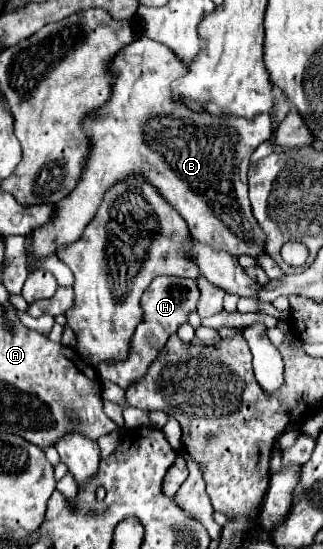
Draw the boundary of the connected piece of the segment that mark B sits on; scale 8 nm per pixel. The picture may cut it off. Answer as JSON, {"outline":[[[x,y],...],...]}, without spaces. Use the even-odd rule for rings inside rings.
{"outline":[[[137,37],[129,43],[129,47],[123,47],[113,63],[113,93],[111,99],[103,107],[97,109],[95,115],[87,117],[83,127],[89,135],[89,159],[85,163],[85,171],[77,183],[77,187],[71,191],[69,197],[61,199],[57,203],[57,219],[49,223],[49,227],[41,227],[41,231],[33,231],[33,257],[27,257],[27,265],[35,259],[53,255],[57,245],[73,243],[81,237],[87,223],[97,213],[103,193],[117,183],[119,179],[125,179],[125,175],[141,173],[145,175],[159,191],[161,195],[179,211],[179,215],[187,221],[191,235],[217,249],[225,249],[231,255],[263,255],[265,253],[265,233],[261,231],[259,223],[253,219],[249,197],[247,197],[247,169],[249,169],[249,157],[251,153],[273,135],[271,117],[269,115],[257,115],[253,121],[239,119],[239,117],[223,117],[217,119],[207,113],[193,113],[185,105],[173,101],[171,97],[171,81],[185,75],[187,65],[181,63],[171,49],[165,45],[149,39],[149,37]]]}

